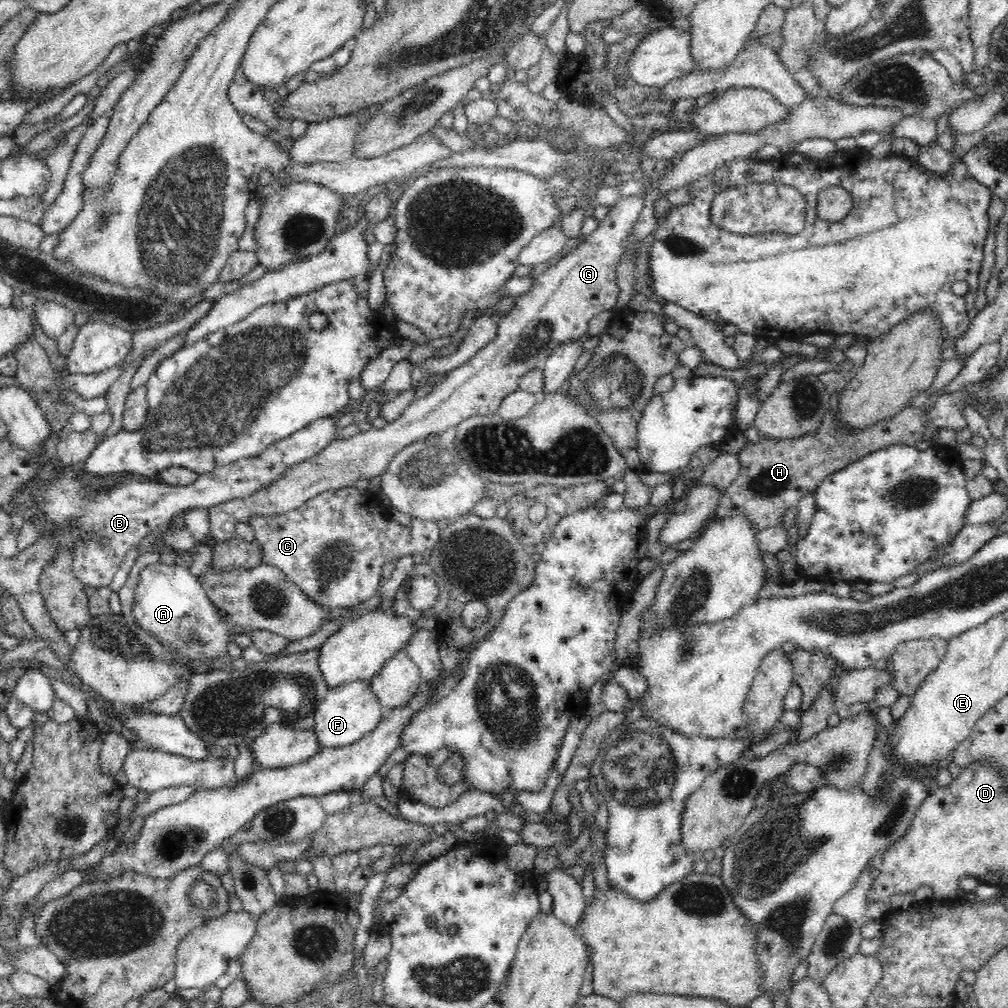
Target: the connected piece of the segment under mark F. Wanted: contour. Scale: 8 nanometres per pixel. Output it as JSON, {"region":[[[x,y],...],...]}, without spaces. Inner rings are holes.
{"region":[[[370,679],[355,680],[329,689],[324,700],[317,705],[313,726],[320,749],[345,747],[358,742],[368,732],[372,732],[382,720],[382,706],[372,690]]]}

